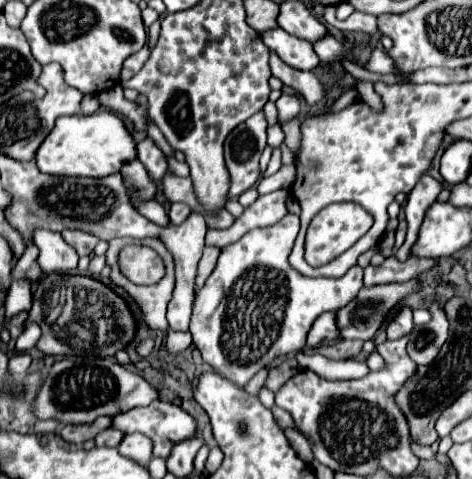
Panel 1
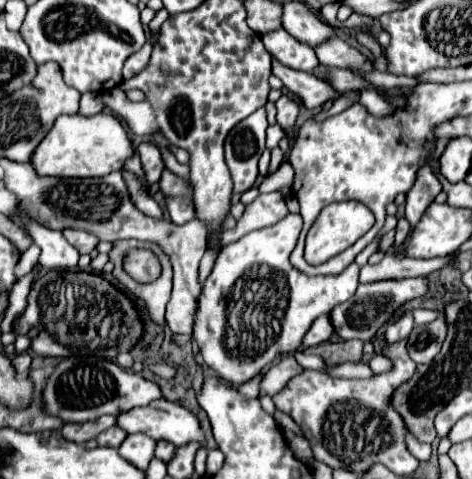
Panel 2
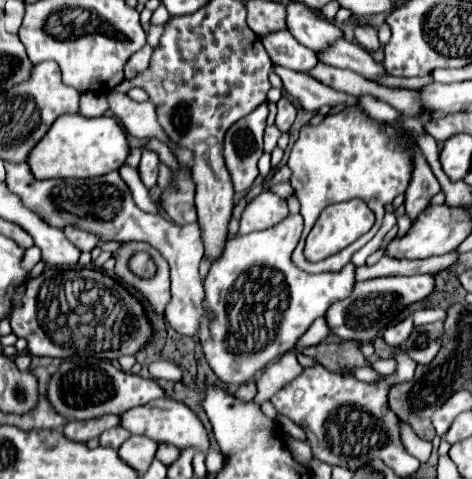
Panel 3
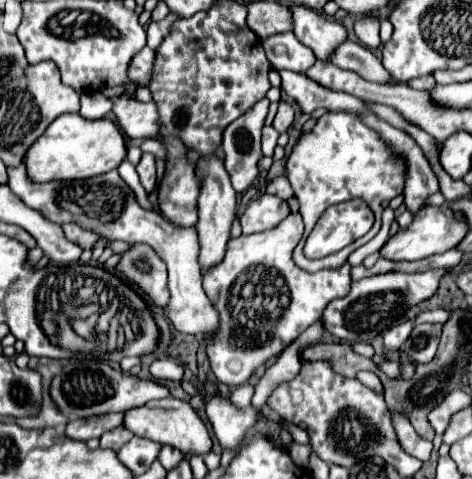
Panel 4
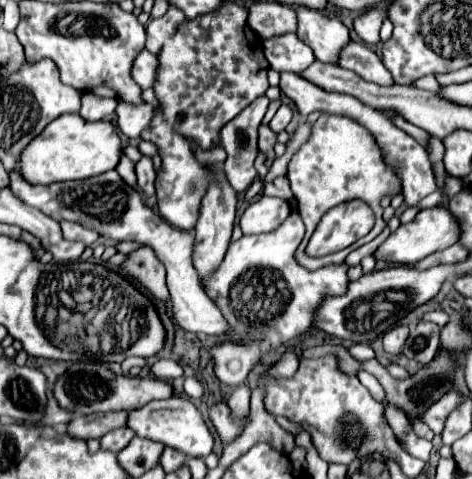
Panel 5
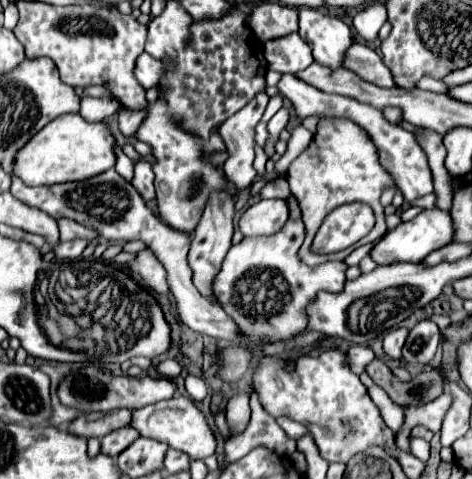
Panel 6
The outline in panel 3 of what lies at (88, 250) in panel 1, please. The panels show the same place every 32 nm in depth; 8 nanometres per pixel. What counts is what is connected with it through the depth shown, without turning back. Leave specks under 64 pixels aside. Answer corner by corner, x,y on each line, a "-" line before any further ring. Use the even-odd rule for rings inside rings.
64,228
64,234
76,248
80,248
80,252
90,252
98,244
98,238
94,234
80,228

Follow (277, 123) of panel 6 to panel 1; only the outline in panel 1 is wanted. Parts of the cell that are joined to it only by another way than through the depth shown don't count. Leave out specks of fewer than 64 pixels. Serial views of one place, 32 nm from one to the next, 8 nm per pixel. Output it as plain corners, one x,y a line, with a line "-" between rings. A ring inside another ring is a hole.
284,92
276,100
276,106
278,106
278,120
290,120
294,114
300,112
300,100
298,100
296,94

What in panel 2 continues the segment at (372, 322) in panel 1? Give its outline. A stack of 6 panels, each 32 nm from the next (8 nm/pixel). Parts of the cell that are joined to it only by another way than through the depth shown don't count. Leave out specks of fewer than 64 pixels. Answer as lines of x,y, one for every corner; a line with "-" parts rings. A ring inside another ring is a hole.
422,276
408,278
408,280
384,280
384,282
376,282
376,284
360,284
360,288
356,290
356,296
352,296
352,300
336,306
330,312
336,334
342,336
342,340
350,340
350,338
360,338
364,342
372,340
374,334
378,332
378,328
388,322
388,318
392,316
392,312
396,308
400,308
406,300
422,296
424,292
426,292
426,278
422,278

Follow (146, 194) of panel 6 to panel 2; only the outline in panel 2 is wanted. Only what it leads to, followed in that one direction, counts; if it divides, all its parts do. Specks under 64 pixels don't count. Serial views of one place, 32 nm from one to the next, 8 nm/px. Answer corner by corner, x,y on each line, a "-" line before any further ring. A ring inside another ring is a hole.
142,142
138,146
138,154
140,154
140,160
142,160
142,166
144,166
144,172
146,172
146,180
148,184
156,184
164,172
164,160
162,160
162,154
160,150
152,144
152,142

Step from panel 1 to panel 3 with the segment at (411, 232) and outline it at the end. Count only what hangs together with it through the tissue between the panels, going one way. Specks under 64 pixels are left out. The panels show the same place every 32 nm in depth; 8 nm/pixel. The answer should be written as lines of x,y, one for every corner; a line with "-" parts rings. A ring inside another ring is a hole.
416,148
416,170
412,174
412,184
406,190
406,202
404,202
406,214
410,216
412,222
420,216
420,212
426,210
432,196
436,196
438,192
440,192
440,184
436,176
432,174
426,158

